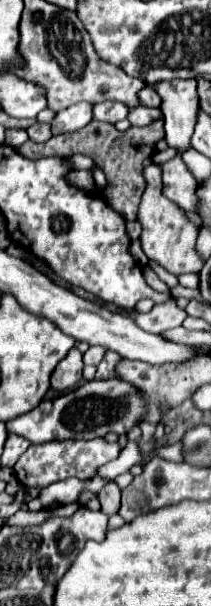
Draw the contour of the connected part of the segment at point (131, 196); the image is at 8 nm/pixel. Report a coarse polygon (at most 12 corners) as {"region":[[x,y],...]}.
{"region":[[162,120],[118,132],[82,130],[28,140],[28,158],[90,156],[106,174],[102,198],[136,220],[142,162],[164,138]]}

